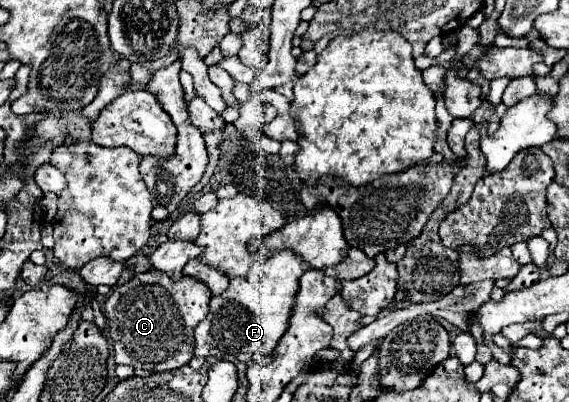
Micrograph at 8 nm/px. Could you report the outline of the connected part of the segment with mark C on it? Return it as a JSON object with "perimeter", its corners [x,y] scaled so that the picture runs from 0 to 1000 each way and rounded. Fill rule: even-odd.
{"perimeter":[[[258,674],[199,719],[181,759],[199,848],[202,898],[234,918],[304,923],[339,893],[339,823],[367,779],[367,724],[339,689],[304,699],[290,679]]]}

